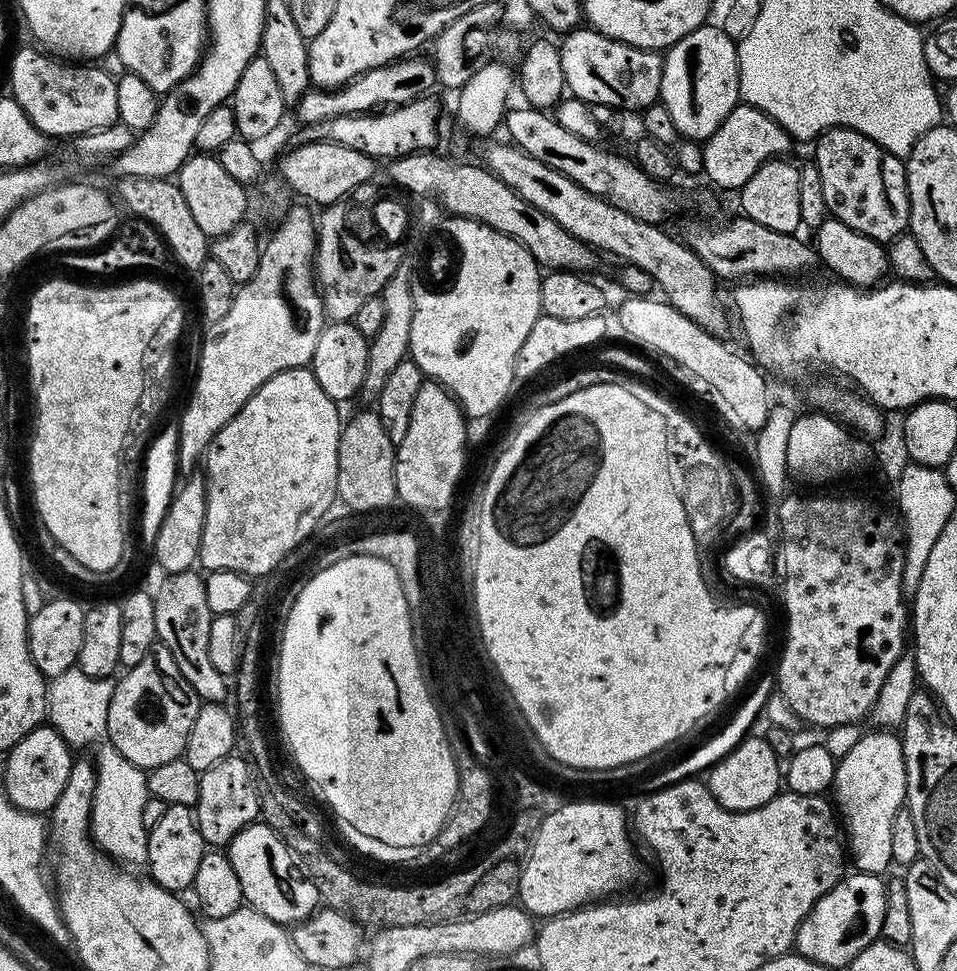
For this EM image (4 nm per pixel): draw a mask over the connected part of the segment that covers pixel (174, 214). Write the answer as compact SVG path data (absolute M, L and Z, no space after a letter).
M123 177L120 183L120 200L129 208L133 217L150 222L159 232L168 251L184 268L189 268L192 274L199 273L200 268L210 259L210 238L198 226L194 214L190 214L190 206L186 206L186 198L182 198L179 183L165 178L130 178Z

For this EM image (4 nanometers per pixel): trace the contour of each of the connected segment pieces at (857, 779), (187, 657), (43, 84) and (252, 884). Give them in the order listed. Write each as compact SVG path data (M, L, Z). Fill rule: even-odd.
M888 730L872 731L876 732L865 731L854 747L837 759L832 788L847 847L856 855L855 871L880 876L892 864L890 829L894 827L894 814L906 804L906 766L901 737Z
M199 571L174 572L160 584L160 589L155 589L154 595L154 626L156 627L156 639L165 644L174 654L174 662L178 662L178 670L182 670L182 678L190 682L190 686L196 691L197 696L204 702L224 702L230 696L230 684L225 676L218 674L214 662L210 662L210 622L212 611L206 602L206 586L204 576Z
M24 48L13 58L10 89L12 99L18 102L18 106L22 106L22 110L28 115L30 122L38 126L38 130L42 130L49 138L75 138L84 133L101 131L119 121L117 81L110 73L96 68L100 66L65 62L40 52Z
M248 824L226 846L230 866L238 873L244 904L260 911L283 926L295 926L321 907L318 886L302 867L302 861L282 842L282 838L268 824Z

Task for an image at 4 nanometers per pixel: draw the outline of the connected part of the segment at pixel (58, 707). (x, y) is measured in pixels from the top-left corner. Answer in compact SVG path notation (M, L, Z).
M74 667L70 670L66 670L66 674L58 674L57 676L51 677L46 684L46 720L51 727L56 729L56 732L62 737L67 744L69 744L73 749L79 750L79 748L88 748L91 744L104 743L100 749L97 750L96 756L94 755L94 763L96 766L96 793L92 799L92 815L90 817L90 835L96 842L96 847L100 849L101 852L108 853L113 860L117 862L123 862L128 866L136 866L132 864L143 865L148 859L148 829L142 826L142 810L146 806L148 801L148 778L145 769L135 768L133 764L129 762L126 758L122 758L122 754L117 748L112 745L111 742L105 742L108 734L108 711L110 710L110 698L114 694L116 689L115 683L109 677L106 676L91 676L86 674L80 667Z

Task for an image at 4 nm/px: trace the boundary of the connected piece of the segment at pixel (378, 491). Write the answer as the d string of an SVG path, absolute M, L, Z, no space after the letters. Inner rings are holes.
M375 410L360 412L340 429L338 446L338 496L352 507L353 513L372 512L397 499L394 471L394 445Z

